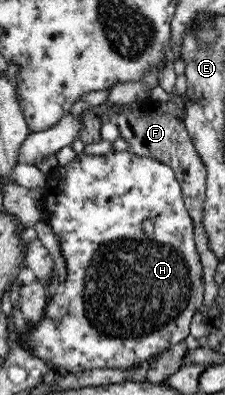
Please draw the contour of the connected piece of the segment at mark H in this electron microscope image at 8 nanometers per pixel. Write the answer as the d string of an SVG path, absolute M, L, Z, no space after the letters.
M129 151L112 152L107 155L86 155L82 152L69 165L57 166L51 170L44 188L43 201L44 218L51 224L58 239L58 245L61 246L61 254L67 264L67 274L63 291L50 293L51 297L45 306L43 319L33 325L28 325L28 330L18 333L18 341L23 347L42 359L48 369L63 367L68 373L77 373L106 367L125 369L129 363L119 363L119 361L135 353L139 355L139 361L147 359L149 355L162 353L190 335L191 317L203 305L203 265L201 265L198 245L195 242L195 222L184 204L181 183L177 182L176 172L172 166L149 157L139 157Z

